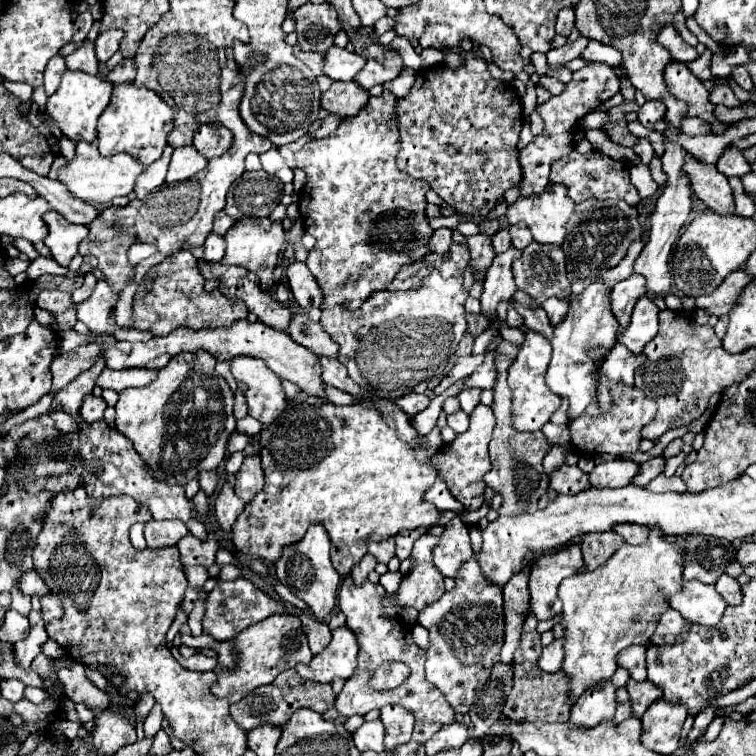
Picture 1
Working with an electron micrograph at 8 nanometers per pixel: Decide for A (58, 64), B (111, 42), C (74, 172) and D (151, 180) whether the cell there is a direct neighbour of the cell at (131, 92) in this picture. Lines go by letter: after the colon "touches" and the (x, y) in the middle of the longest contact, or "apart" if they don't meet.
A: apart
B: apart
C: touches (118, 153)
D: touches (156, 160)

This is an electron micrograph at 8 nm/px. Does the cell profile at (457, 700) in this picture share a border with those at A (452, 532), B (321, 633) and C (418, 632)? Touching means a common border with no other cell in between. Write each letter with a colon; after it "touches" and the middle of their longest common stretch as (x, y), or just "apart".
A: touches (460, 567)
B: apart
C: touches (428, 633)

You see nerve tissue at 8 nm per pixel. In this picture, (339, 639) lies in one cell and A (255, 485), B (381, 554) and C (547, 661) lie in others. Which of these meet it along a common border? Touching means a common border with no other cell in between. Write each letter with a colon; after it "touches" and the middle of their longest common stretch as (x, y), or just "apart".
A: apart
B: apart
C: apart

